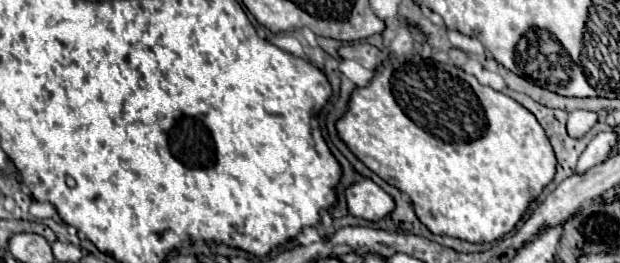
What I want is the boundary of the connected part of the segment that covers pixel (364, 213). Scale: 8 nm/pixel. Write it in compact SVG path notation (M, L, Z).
M362 178L346 190L350 214L368 222L378 222L394 210L394 200L370 178Z

